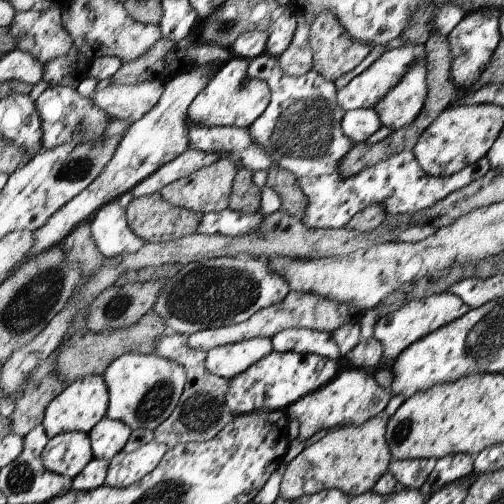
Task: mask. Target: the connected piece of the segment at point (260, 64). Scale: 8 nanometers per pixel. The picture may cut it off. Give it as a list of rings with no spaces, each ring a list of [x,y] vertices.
[[[268,53],[249,60],[246,72],[250,78],[265,80],[271,92],[271,99],[266,110],[250,124],[247,128],[248,132],[254,140],[254,144],[260,146],[266,156],[271,156],[274,164],[284,167],[298,179],[299,187],[307,200],[302,220],[308,228],[318,230],[318,228],[338,229],[339,227],[346,227],[347,222],[352,220],[352,216],[370,204],[380,204],[389,216],[423,211],[439,200],[446,198],[452,192],[468,186],[474,180],[478,180],[491,169],[488,159],[484,157],[480,158],[476,164],[466,166],[464,170],[460,170],[452,176],[430,177],[416,160],[413,151],[404,151],[383,160],[377,165],[368,166],[354,176],[342,176],[338,172],[338,166],[340,166],[342,158],[354,148],[355,143],[342,132],[341,122],[346,111],[338,106],[335,83],[326,80],[324,76],[320,76],[314,70],[307,72],[304,76],[288,76],[282,72],[278,59]]]

